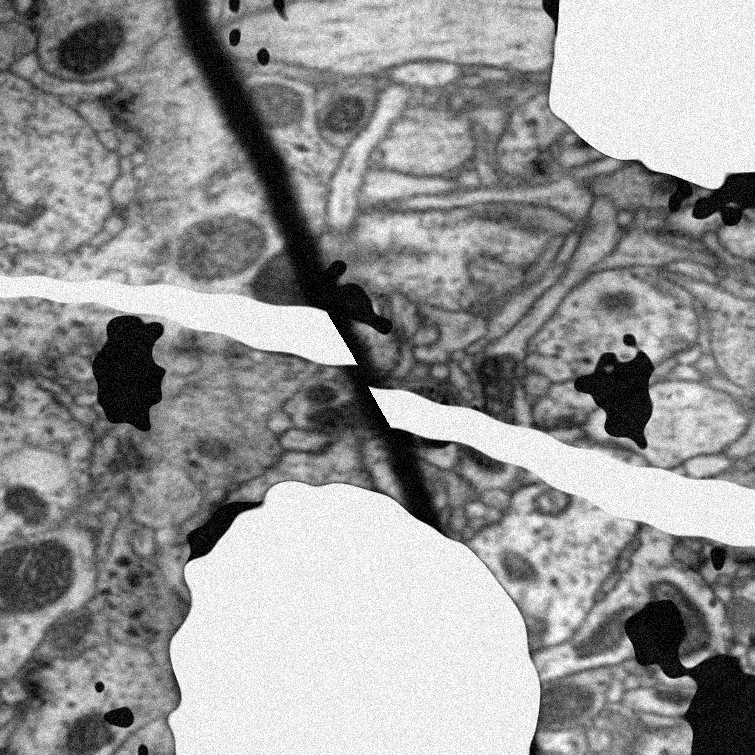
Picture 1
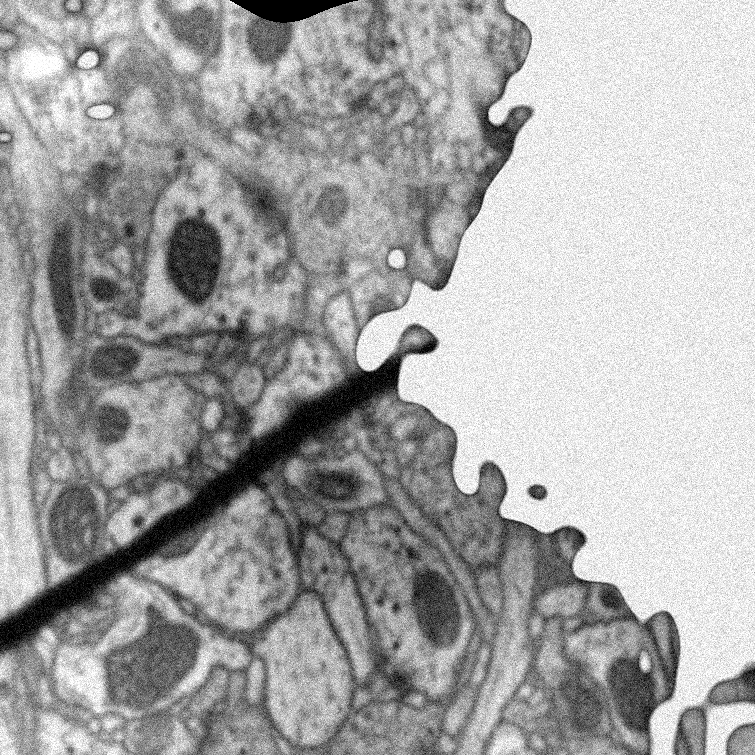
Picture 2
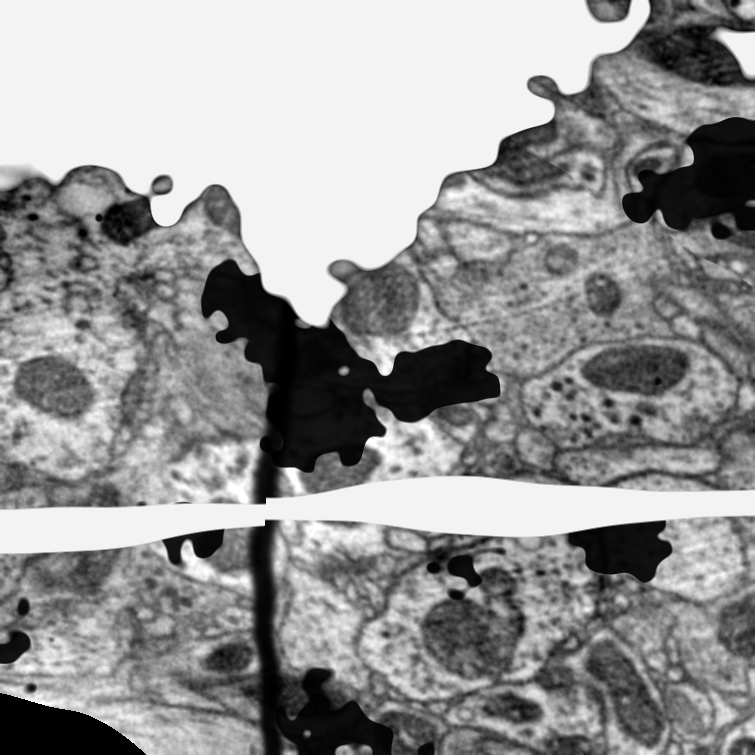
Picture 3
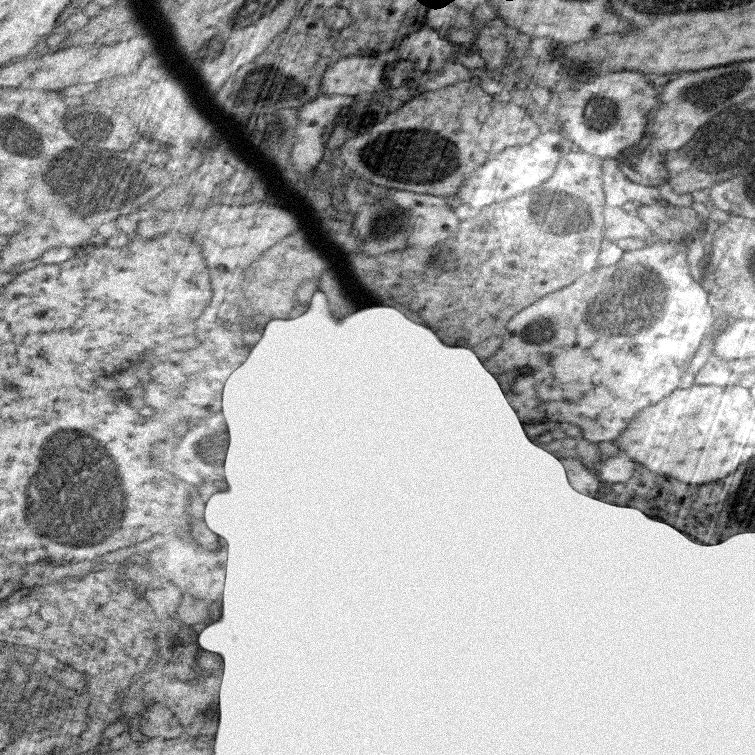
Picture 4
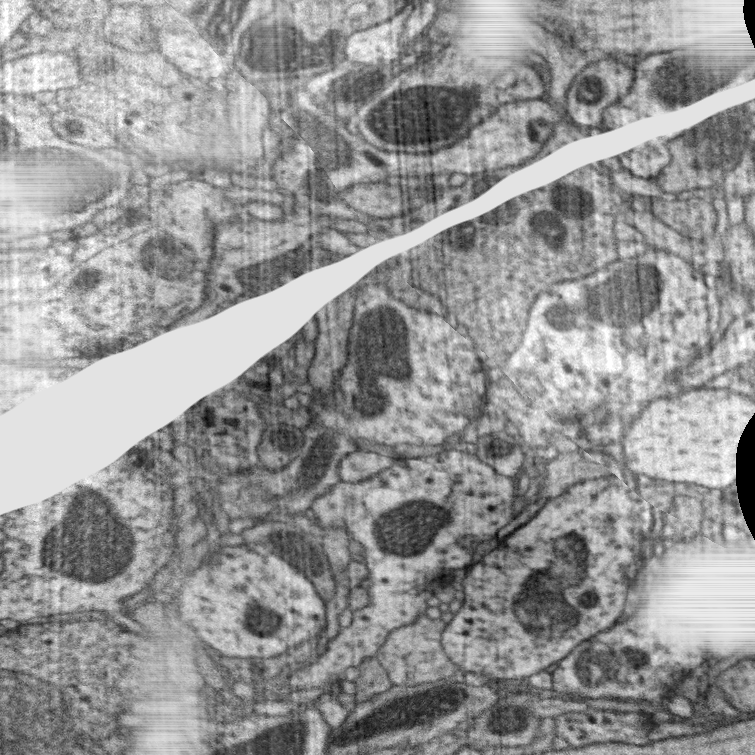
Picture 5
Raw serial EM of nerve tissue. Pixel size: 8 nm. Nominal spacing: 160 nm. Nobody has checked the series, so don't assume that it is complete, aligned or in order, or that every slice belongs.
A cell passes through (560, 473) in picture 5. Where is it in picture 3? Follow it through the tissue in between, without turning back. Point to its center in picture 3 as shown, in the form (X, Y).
(536, 450)

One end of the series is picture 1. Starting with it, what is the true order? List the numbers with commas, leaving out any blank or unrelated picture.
1, 2, 3, 5, 4

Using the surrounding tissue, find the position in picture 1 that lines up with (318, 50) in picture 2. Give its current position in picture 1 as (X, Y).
(49, 461)

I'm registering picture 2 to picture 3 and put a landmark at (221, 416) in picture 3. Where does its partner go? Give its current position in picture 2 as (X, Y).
(293, 214)

